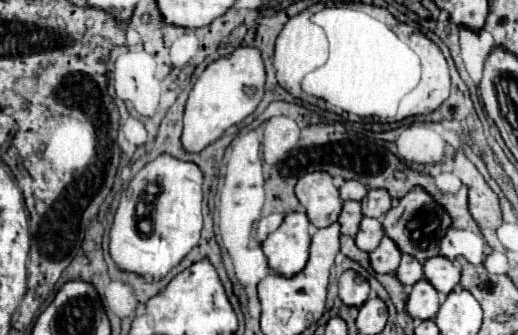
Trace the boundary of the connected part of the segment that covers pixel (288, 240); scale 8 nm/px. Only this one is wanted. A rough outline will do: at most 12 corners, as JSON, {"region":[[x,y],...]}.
{"region":[[288,213],[262,249],[284,277],[308,261],[310,221]]}

